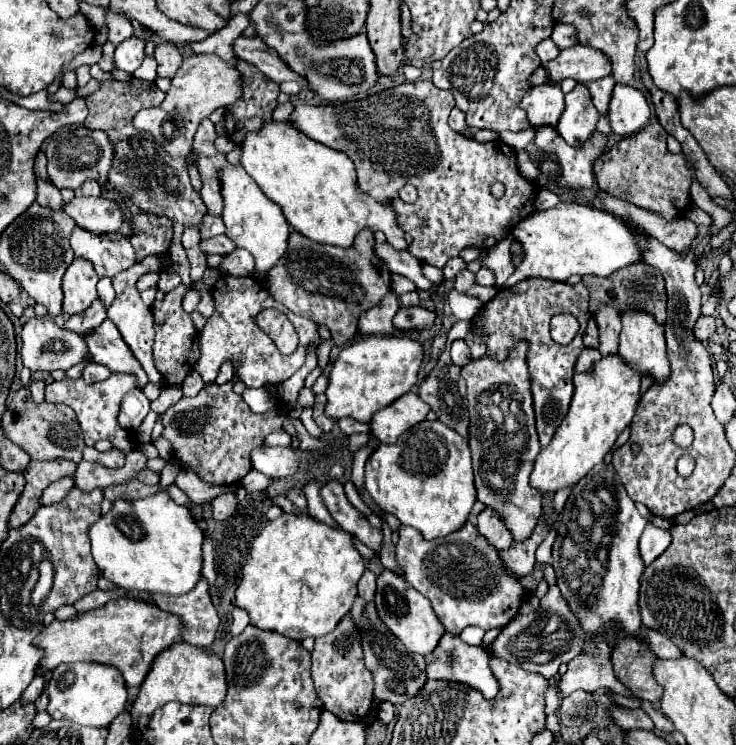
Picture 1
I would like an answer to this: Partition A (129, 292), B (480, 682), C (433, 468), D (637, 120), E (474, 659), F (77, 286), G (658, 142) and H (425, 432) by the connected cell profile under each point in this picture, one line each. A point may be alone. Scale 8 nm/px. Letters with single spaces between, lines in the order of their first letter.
A
B E
C H
D
F
G

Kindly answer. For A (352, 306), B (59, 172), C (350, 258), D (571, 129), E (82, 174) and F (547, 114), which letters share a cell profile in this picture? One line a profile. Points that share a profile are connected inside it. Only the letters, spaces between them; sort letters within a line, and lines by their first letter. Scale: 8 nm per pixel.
A C
B E
D
F

